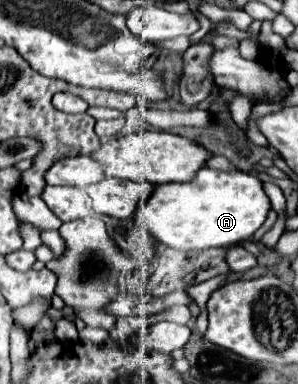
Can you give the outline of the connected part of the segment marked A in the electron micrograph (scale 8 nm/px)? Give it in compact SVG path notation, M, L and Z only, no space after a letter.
M203 168L187 184L159 184L153 196L139 208L135 216L137 226L145 226L159 242L177 250L207 250L213 246L233 246L237 242L249 240L265 222L271 210L271 202L263 190L263 182L251 174L231 170L221 172L213 168Z

